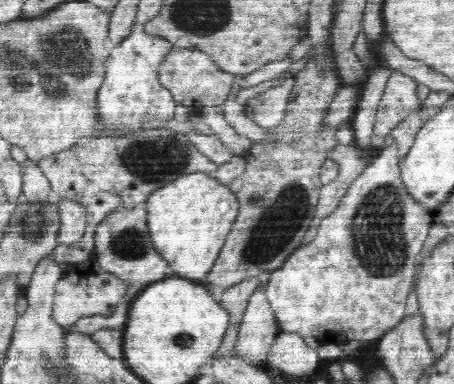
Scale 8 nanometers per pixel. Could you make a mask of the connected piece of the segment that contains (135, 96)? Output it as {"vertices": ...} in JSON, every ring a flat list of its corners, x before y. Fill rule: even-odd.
{"vertices":[[143,29,133,30,122,44,111,48,110,58,105,62,104,82,98,94,99,122,103,122,103,131,97,134,98,137,136,134,156,123,174,119,177,102,159,82,160,64,173,48,168,40,150,36]]}

